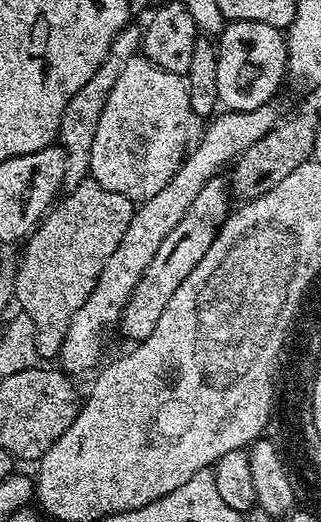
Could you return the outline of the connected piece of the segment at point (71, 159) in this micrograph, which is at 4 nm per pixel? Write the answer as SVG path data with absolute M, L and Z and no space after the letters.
M130 24L125 29L120 30L114 36L111 48L107 52L103 64L99 64L95 76L91 76L91 80L87 80L87 84L83 84L83 88L79 88L79 92L75 92L75 96L71 96L71 100L63 112L59 145L65 151L64 189L66 191L73 190L90 177L89 153L91 152L91 144L95 144L95 132L99 128L103 104L107 104L107 96L111 96L111 88L115 88L115 80L119 80L127 60L138 57L142 33L142 27L136 26L136 24Z

